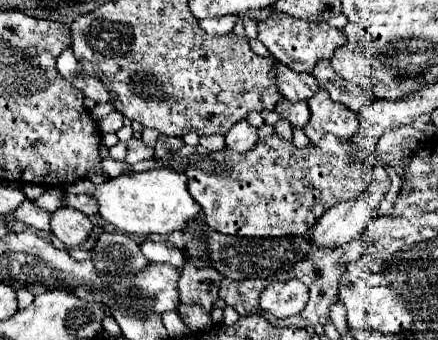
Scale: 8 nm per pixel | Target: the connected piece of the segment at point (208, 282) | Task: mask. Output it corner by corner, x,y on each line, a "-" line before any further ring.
190,257
180,273
180,303
186,307
200,305
206,313
212,313
214,301
218,299
220,273
206,267
200,259

